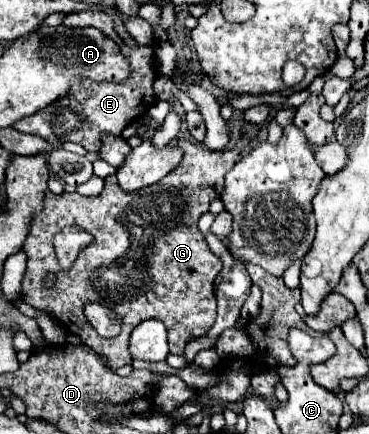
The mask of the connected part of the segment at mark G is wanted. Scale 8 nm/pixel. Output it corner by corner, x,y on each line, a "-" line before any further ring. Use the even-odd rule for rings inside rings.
189,111
185,115
189,139
173,139
171,143
179,143
183,147
183,163
171,171
171,175
163,177
159,183
145,187
135,193
125,193
119,189
115,175
105,177
105,187
99,195
95,197
83,197
79,193
61,193
55,195
51,191
45,191
43,199
43,211
33,217
33,225
29,231
29,237
23,245
23,251
29,255
27,271
23,277
23,287
21,287
21,299
55,317
67,331
73,335
79,335
81,343
91,347
95,353
103,355
109,363
111,369
119,369
127,363
131,363
129,355
129,335
131,331
145,319
159,319
165,323
169,331
169,353
173,355
183,355
185,345
191,339
203,337
215,323
217,317
217,301
213,293
213,281
223,269
223,263
219,257
215,257
205,241
205,237
197,229
197,219
209,211
209,203
215,197
221,197
223,193
223,177
225,173
239,161
239,149
221,149
221,151
211,151
203,145
203,135
205,135
205,123
203,115
199,111
-
77,225
91,233
93,243
89,243
79,259
71,265
71,269
63,271
59,267
59,261
55,257
55,247
53,247
53,237
59,233
63,227
-
53,273
57,287
55,291
47,291
43,287
45,275
-
91,301
103,301
107,307
117,311
123,317
121,333
117,337
105,339
99,333
93,331
93,327
87,327
87,319
83,315
83,305

